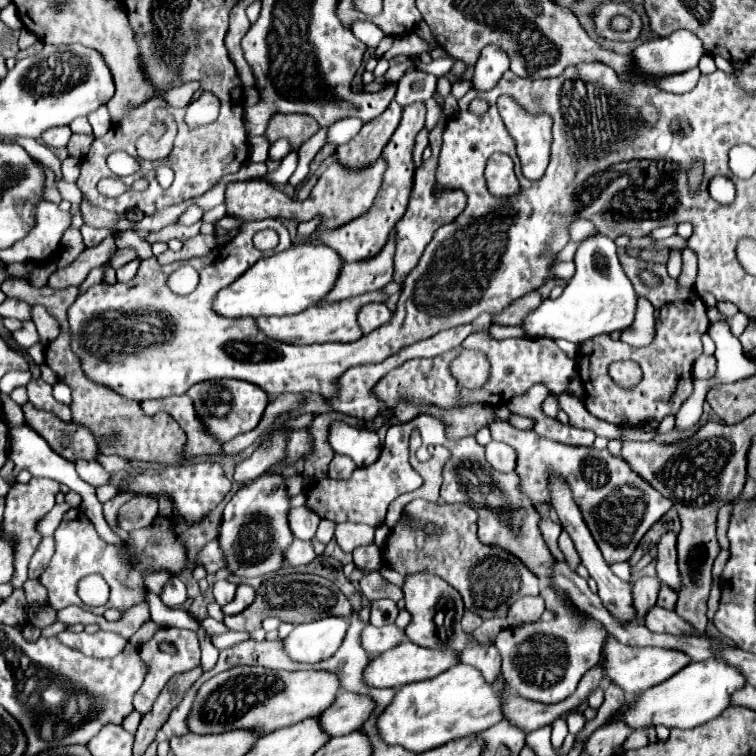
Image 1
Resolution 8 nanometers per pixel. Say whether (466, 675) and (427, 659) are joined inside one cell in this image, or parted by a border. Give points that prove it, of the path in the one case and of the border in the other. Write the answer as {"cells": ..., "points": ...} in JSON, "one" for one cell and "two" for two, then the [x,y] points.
{"cells":"two","points":[[397,689],[412,682],[421,682],[422,680],[435,678],[461,663]]}

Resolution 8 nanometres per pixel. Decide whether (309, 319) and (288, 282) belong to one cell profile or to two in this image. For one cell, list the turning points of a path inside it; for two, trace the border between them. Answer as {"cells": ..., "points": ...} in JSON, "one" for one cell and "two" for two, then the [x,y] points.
{"cells":"two","points":[[256,319],[260,316],[296,315],[300,312],[303,312],[304,310],[307,310],[309,307],[319,304]]}

